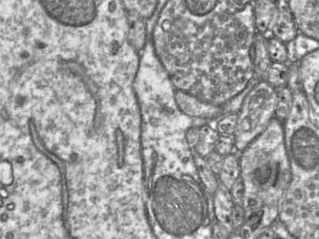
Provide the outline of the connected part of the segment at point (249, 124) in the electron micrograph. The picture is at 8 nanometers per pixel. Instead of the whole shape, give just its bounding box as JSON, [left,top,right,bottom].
[233,80,277,153]

